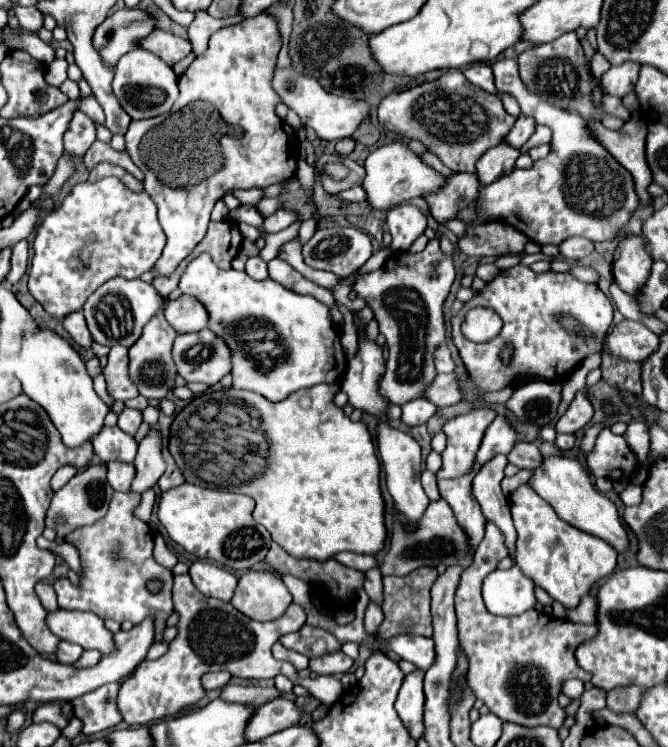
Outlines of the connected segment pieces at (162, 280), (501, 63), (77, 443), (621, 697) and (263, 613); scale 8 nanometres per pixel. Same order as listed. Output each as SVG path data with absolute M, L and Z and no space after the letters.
M179 264L179 268L177 268L171 276L159 276L159 274L157 274L157 276L153 278L155 290L157 290L161 296L169 296L169 294L177 288L177 282L179 282L185 266L187 266L187 264Z
M501 58L495 60L491 68L497 92L513 94L521 106L521 114L531 116L537 124L553 130L551 152L543 160L537 160L531 168L515 168L511 174L483 186L479 200L475 200L471 208L459 212L459 218L467 226L487 220L503 220L539 246L559 246L571 236L581 236L591 242L613 240L639 206L633 176L607 152L607 148L603 148L603 144L599 144L599 140L595 140L585 118L553 108L531 94L519 78L517 60Z
M39 330L37 334L29 336L17 354L15 376L21 380L23 392L45 408L67 448L81 448L101 432L109 406L95 394L91 376L87 374L81 356L53 330Z
M623 686L607 692L607 708L615 714L637 714L645 688Z
M247 570L239 578L239 586L231 604L245 616L265 622L279 618L291 604L291 594L279 576L271 572Z

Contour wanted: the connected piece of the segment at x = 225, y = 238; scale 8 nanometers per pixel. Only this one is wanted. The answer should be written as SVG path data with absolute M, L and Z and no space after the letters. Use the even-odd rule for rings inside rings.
M225 218L221 222L211 222L209 224L209 230L207 230L205 238L195 246L195 252L191 252L191 256L197 256L201 252L209 252L213 262L219 268L229 270L231 260L241 250L241 242L243 242L243 236L239 232L239 226L233 220Z

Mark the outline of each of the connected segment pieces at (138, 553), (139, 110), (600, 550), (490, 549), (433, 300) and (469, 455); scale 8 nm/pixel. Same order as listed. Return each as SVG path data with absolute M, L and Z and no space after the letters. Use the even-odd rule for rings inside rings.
M115 492L105 518L97 520L93 526L77 528L77 532L65 536L65 540L69 540L79 550L83 576L77 586L68 577L57 579L55 592L57 602L63 610L93 612L103 620L131 620L133 624L139 624L145 616L153 616L157 626L157 640L161 640L165 620L173 612L173 574L167 568L159 566L153 558L153 536L149 532L149 526L135 516L139 502L141 496L137 492ZM153 580L159 580L163 584L159 592L149 592L147 584Z
M137 48L127 52L115 66L115 80L113 80L113 92L117 100L121 102L123 110L133 118L153 118L171 108L171 104L177 100L177 76L173 74L171 66L167 66L159 56L155 56L149 50Z
M521 484L509 494L509 506L513 514L513 524L517 528L517 556L515 564L535 580L553 600L561 602L567 610L579 606L581 598L589 594L595 582L609 576L617 566L617 552L605 540L597 536L583 534L577 528L563 522L555 510L531 488L531 484Z
M487 524L485 538L475 550L473 564L463 570L461 582L455 592L455 610L459 620L459 644L469 660L467 682L477 698L499 716L503 722L513 722L525 728L551 726L561 728L565 712L557 702L559 688L569 678L583 682L591 680L589 672L583 672L575 660L575 648L595 638L597 626L585 626L565 620L555 620L549 614L527 610L521 616L495 616L489 614L481 598L483 578L497 568L507 556L503 534L497 526Z
M433 238L425 246L423 252L393 252L383 268L369 272L369 274L355 274L353 276L353 286L351 290L367 302L367 306L373 310L375 320L379 324L379 332L387 340L387 350L389 358L385 362L385 372L379 380L379 394L389 402L389 404L405 404L407 400L417 400L423 398L423 392L431 386L431 380L435 380L437 370L435 370L435 350L445 344L447 332L445 332L445 318L443 318L443 304L449 296L451 284L455 280L455 270L453 270L453 260L449 256L443 256L439 250L439 240Z
M477 408L471 414L449 420L443 426L447 436L447 448L443 450L443 466L437 472L437 478L459 478L475 468L475 452L483 440L485 428L495 420L497 412L491 408Z

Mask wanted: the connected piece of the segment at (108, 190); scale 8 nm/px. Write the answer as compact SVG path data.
M103 178L95 184L77 184L63 204L49 212L37 228L33 242L33 260L29 272L29 292L53 318L63 320L71 312L79 312L85 300L105 280L111 278L139 278L151 270L165 246L165 232L157 220L157 208L147 192L131 192L119 178Z

